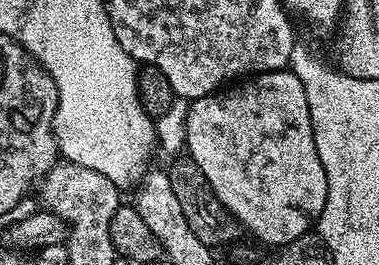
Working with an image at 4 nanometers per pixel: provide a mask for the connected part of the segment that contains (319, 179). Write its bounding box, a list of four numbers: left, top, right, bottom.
[184,68,328,247]

